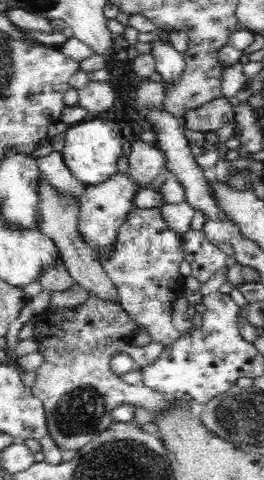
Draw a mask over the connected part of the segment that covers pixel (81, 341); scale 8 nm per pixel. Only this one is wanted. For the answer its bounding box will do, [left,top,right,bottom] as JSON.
[32,296,174,450]

